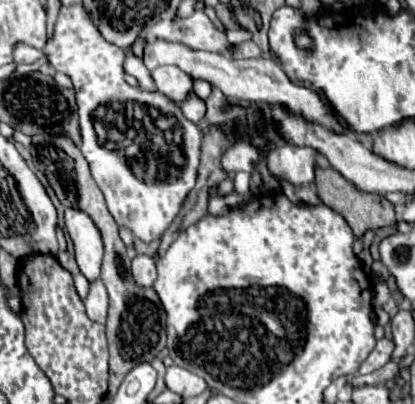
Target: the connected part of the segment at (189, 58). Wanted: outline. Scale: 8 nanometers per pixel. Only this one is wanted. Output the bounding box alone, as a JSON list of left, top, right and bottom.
[143,41,345,133]

